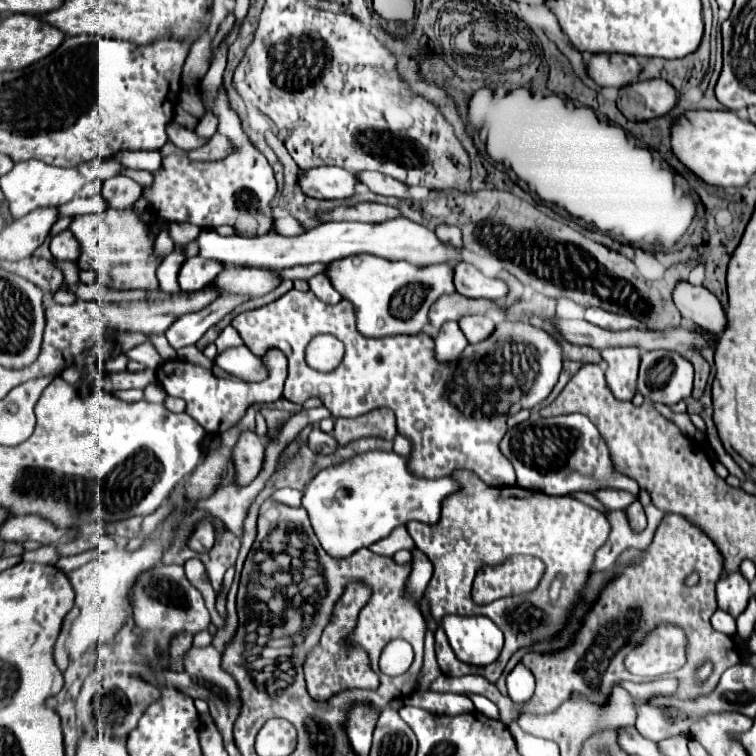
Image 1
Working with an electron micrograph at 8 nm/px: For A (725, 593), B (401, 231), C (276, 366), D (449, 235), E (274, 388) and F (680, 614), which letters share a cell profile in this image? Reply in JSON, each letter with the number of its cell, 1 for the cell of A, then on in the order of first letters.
{"A":1,"B":2,"C":3,"D":4,"E":3,"F":5}

